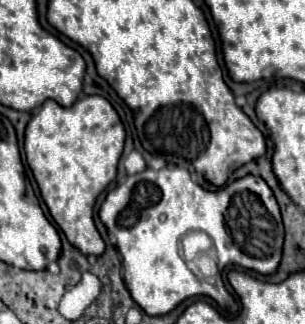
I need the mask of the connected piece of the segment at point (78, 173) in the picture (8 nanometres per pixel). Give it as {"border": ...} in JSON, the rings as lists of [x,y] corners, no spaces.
{"border":[[[87,95],[71,107],[61,107],[57,101],[47,99],[27,123],[25,155],[41,197],[71,245],[85,255],[101,255],[105,251],[105,243],[93,223],[93,207],[97,195],[117,177],[125,135],[117,111],[101,95]]]}

